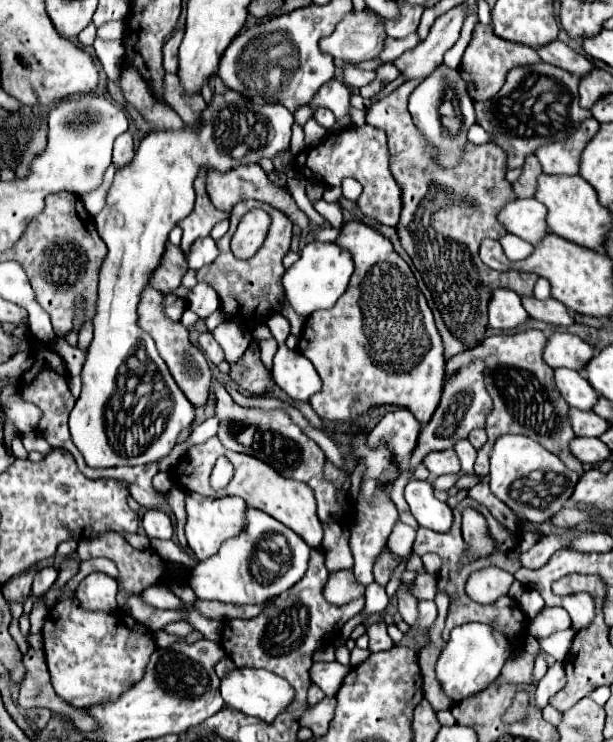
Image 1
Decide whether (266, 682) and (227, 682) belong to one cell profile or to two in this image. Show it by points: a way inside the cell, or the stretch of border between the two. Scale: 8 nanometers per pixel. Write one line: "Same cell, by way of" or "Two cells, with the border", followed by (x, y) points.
Same cell, by way of (243, 698)

